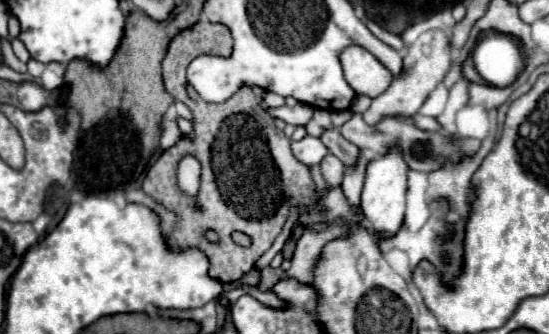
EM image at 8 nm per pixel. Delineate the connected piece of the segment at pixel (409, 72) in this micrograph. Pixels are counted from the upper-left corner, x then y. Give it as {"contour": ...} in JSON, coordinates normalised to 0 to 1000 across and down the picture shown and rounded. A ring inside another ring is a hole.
{"contour":[[[778,90],[774,102],[767,102],[749,138],[745,138],[745,162],[738,168],[738,198],[730,228],[723,228],[716,240],[716,251],[679,299],[676,323],[661,341],[661,359],[672,365],[676,377],[687,371],[698,347],[749,347],[756,341],[770,305],[778,299],[778,287],[785,281],[785,269],[811,234],[811,222],[818,216],[821,192],[825,192],[825,150],[818,132],[818,102],[811,90]]]}

